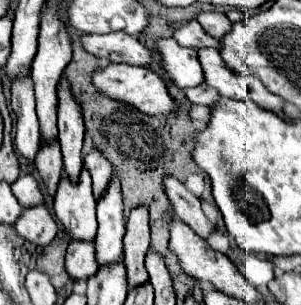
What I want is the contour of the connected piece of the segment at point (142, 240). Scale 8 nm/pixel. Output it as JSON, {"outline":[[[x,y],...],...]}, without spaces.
{"outline":[[[146,206],[134,208],[128,214],[126,236],[124,236],[124,266],[128,288],[136,288],[148,282],[148,272],[144,268],[144,256],[150,246],[148,210]]]}

